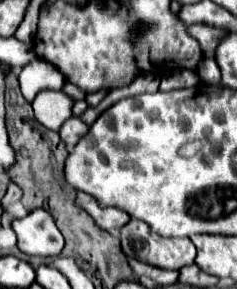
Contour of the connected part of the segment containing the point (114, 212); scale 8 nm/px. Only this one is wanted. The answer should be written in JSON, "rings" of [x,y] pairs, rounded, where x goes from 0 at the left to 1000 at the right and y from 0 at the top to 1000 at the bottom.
{"rings":[[[338,668],[329,675],[329,709],[346,709],[414,772],[414,785],[447,792],[447,799],[498,799],[532,765],[549,765],[549,744],[532,744],[532,730],[506,730],[498,716],[430,716],[388,675],[371,668]]]}

